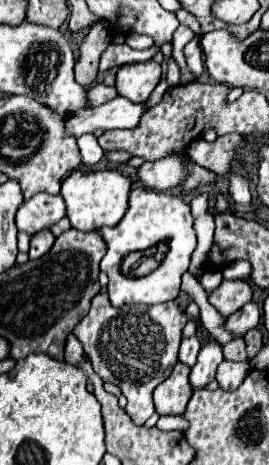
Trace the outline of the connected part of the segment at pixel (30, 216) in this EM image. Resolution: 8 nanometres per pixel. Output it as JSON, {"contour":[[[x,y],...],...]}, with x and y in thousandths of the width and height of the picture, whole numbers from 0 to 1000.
{"contour":[[[138,415],[108,432],[93,432],[63,454],[63,492],[108,505],[182,492],[197,480],[227,475],[249,458],[242,432],[227,419]]]}

